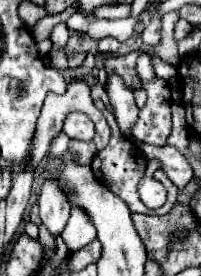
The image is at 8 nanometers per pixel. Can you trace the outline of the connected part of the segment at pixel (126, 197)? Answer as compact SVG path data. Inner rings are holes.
M104 107L104 117L106 117L106 121L108 121L108 125L110 125L110 129L112 129L112 135L110 135L110 143L108 143L108 147L106 149L102 149L102 151L98 151L96 155L94 155L94 159L92 159L92 171L94 171L94 177L102 183L102 185L106 185L116 197L120 197L128 207L130 207L130 211L134 211L134 213L152 213L152 215L164 215L164 213L168 213L170 209L172 209L172 205L176 203L176 195L178 195L178 187L162 173L162 171L158 171L158 181L166 187L166 193L168 193L168 199L166 199L166 203L160 207L160 209L148 209L144 203L142 203L142 199L140 199L140 195L138 195L138 183L140 183L140 179L144 177L144 171L146 171L146 157L144 157L144 153L136 147L136 145L132 145L130 141L126 141L124 139L124 135L120 133L120 129L118 129L118 123L116 123L116 119L114 119L114 115Z

